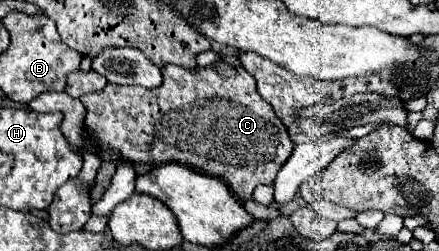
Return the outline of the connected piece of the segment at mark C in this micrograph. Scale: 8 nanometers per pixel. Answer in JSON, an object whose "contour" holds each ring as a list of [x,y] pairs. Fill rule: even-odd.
{"contour":[[[227,63],[197,69],[165,65],[161,87],[145,89],[107,83],[103,91],[83,95],[81,103],[87,109],[85,129],[93,133],[99,147],[111,147],[121,159],[131,163],[179,163],[193,167],[225,181],[243,201],[251,199],[257,185],[273,185],[277,171],[285,165],[295,147],[289,139],[287,127],[279,121],[273,107],[257,93],[255,77],[243,67],[237,69]]]}

